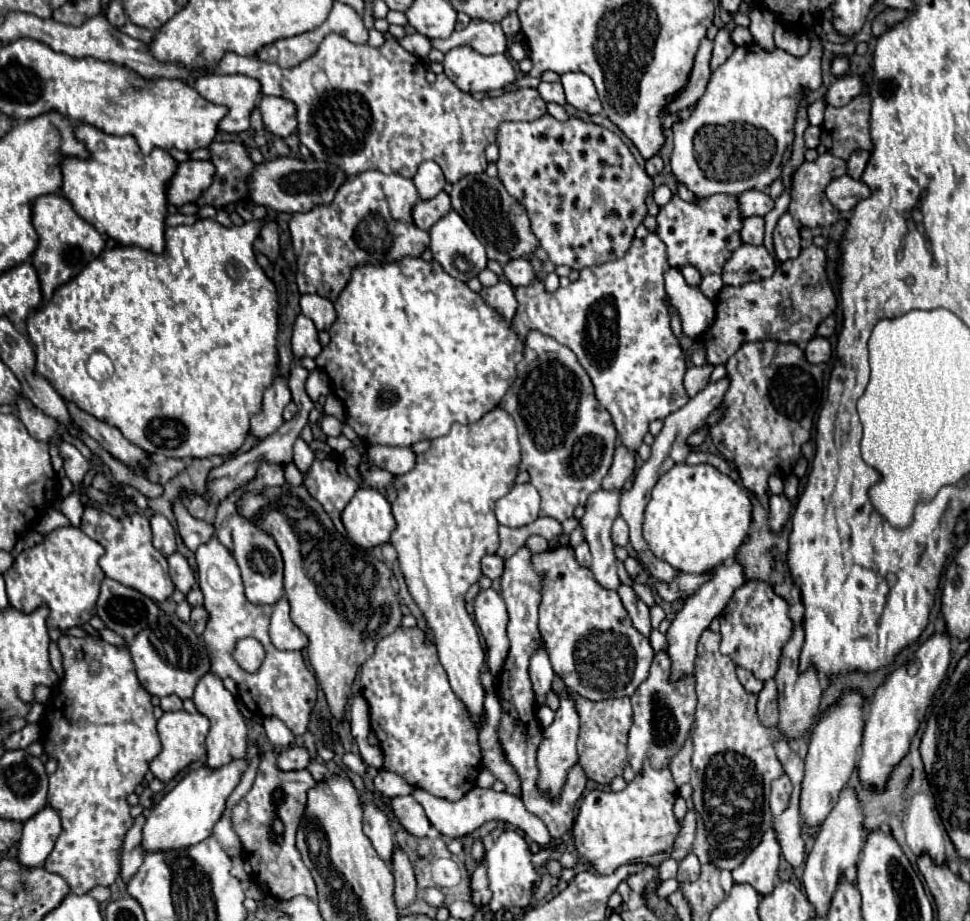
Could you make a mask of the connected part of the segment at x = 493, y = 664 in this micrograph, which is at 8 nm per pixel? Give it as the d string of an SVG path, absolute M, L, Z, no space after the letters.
M481 590L475 598L475 622L487 644L487 666L493 676L499 676L509 654L507 638L507 608L503 598L493 590Z

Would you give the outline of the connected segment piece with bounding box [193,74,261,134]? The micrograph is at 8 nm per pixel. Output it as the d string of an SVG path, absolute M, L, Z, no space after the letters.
M203 74L193 86L205 100L229 108L227 116L219 122L219 130L235 134L249 128L249 114L255 108L255 100L261 92L261 84L255 78L241 74Z

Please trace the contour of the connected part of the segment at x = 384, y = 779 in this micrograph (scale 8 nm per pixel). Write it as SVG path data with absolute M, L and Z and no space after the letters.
M379 770L379 774L375 776L375 788L377 788L377 792L381 792L387 798L405 796L405 794L413 792L413 788L401 776L387 772L387 770Z

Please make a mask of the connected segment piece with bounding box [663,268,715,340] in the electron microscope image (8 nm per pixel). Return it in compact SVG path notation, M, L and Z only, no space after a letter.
M669 268L667 274L663 274L663 278L665 292L681 316L683 334L691 340L699 338L711 328L711 322L715 320L713 302L707 300L699 288L687 286L683 274L677 268Z

